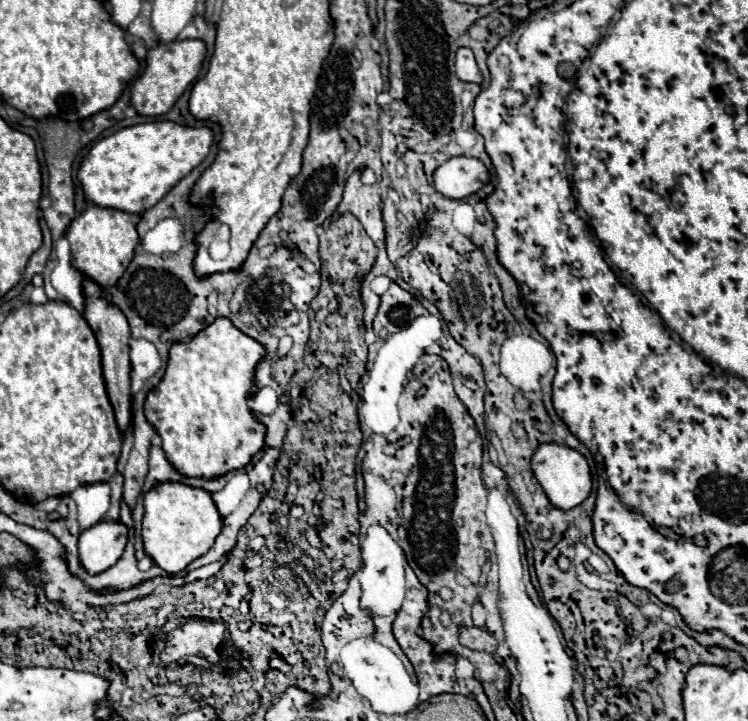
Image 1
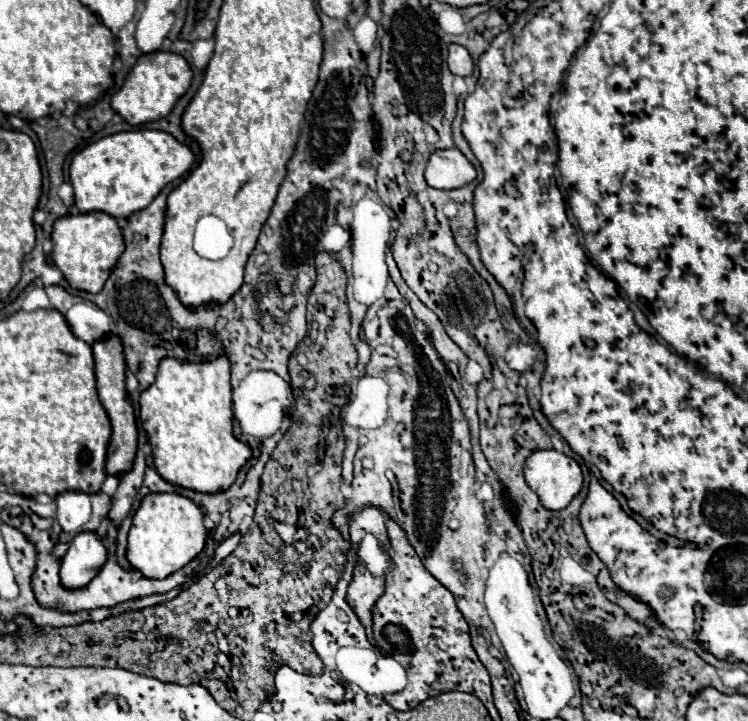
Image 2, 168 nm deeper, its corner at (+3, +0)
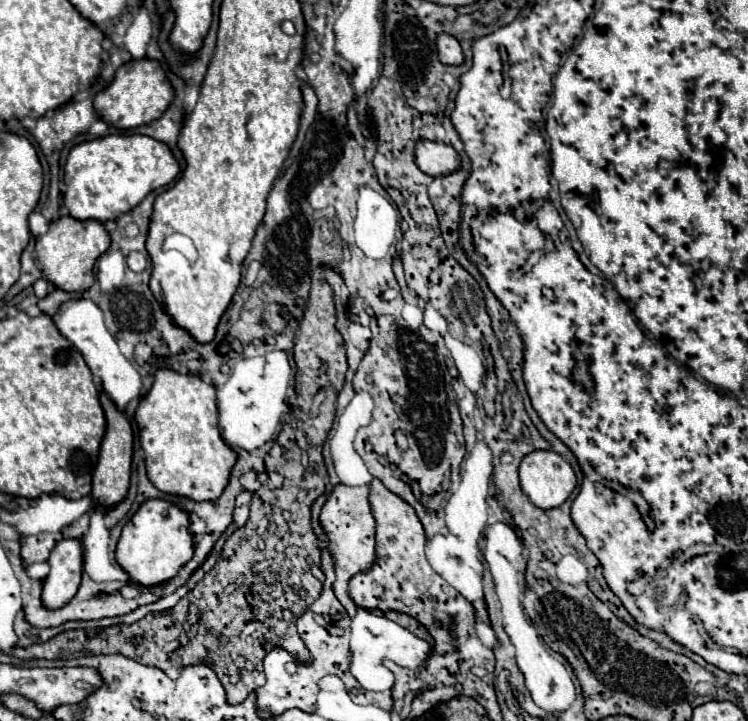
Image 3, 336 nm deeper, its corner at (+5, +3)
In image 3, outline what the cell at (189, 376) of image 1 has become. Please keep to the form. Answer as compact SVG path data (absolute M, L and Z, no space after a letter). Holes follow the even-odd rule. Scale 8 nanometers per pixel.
M157 369L151 391L139 399L135 421L139 425L139 439L145 451L147 475L157 489L173 495L193 497L195 501L213 501L223 493L225 485L229 483L231 469L237 463L237 453L221 437L215 385L205 383L199 375Z

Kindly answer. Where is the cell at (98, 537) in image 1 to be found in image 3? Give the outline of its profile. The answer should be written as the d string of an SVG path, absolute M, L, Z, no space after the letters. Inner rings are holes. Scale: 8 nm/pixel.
M79 539L59 541L49 557L51 571L43 581L43 605L49 609L59 609L69 603L83 575L83 543Z

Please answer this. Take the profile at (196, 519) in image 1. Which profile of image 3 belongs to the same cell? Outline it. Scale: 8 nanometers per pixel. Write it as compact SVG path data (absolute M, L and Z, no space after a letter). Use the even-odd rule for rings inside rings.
M147 499L127 521L117 543L115 559L127 571L129 579L143 587L161 585L177 575L177 571L193 557L195 541L189 531L189 513L165 499Z

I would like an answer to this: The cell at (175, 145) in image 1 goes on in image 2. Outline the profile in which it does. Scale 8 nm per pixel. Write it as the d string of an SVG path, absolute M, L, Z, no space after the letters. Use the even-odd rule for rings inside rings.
M133 130L105 136L73 156L69 180L75 190L79 212L105 212L113 218L127 218L147 208L169 182L191 170L193 152L161 130Z

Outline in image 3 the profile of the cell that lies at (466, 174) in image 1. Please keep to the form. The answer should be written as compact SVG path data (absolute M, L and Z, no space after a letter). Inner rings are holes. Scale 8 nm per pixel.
M419 141L415 145L415 161L417 167L429 177L445 177L461 169L457 151L437 141Z

